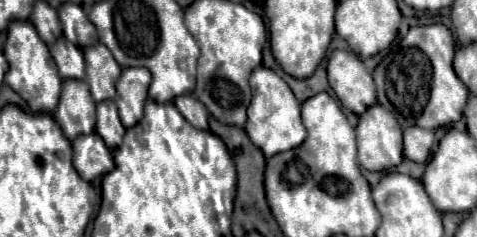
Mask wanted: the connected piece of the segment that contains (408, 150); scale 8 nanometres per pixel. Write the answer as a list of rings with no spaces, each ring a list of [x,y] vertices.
[[[407,127],[403,131],[403,143],[405,143],[405,157],[417,163],[425,163],[431,155],[435,135],[433,131],[419,129],[419,127]]]

